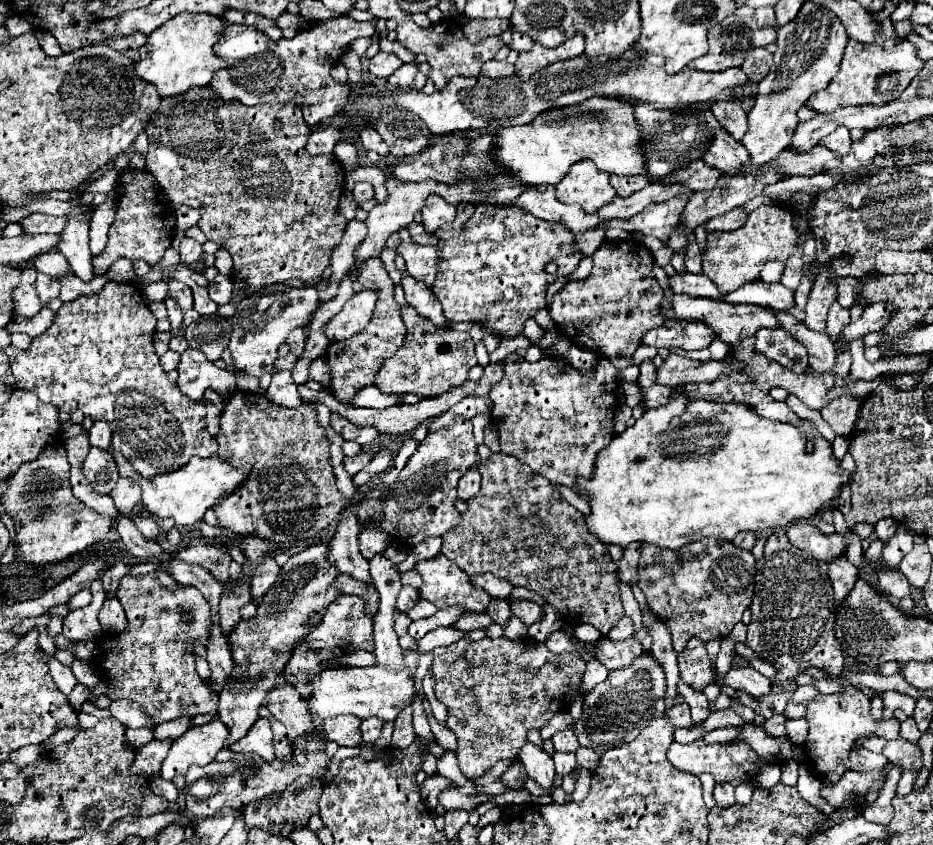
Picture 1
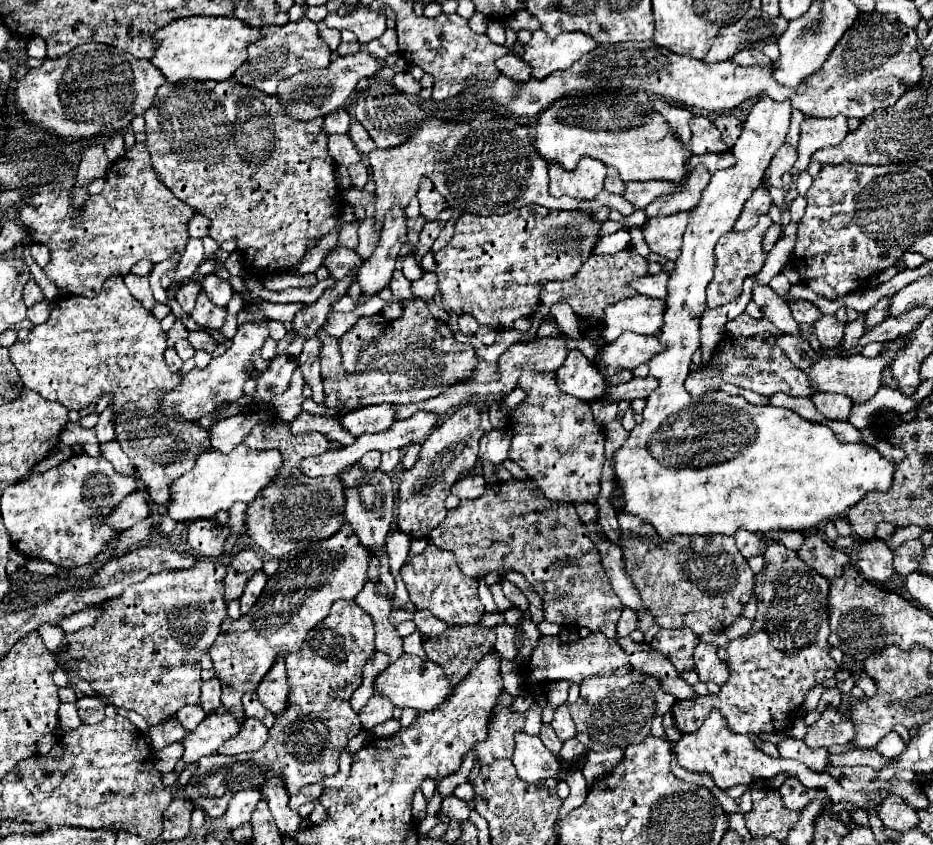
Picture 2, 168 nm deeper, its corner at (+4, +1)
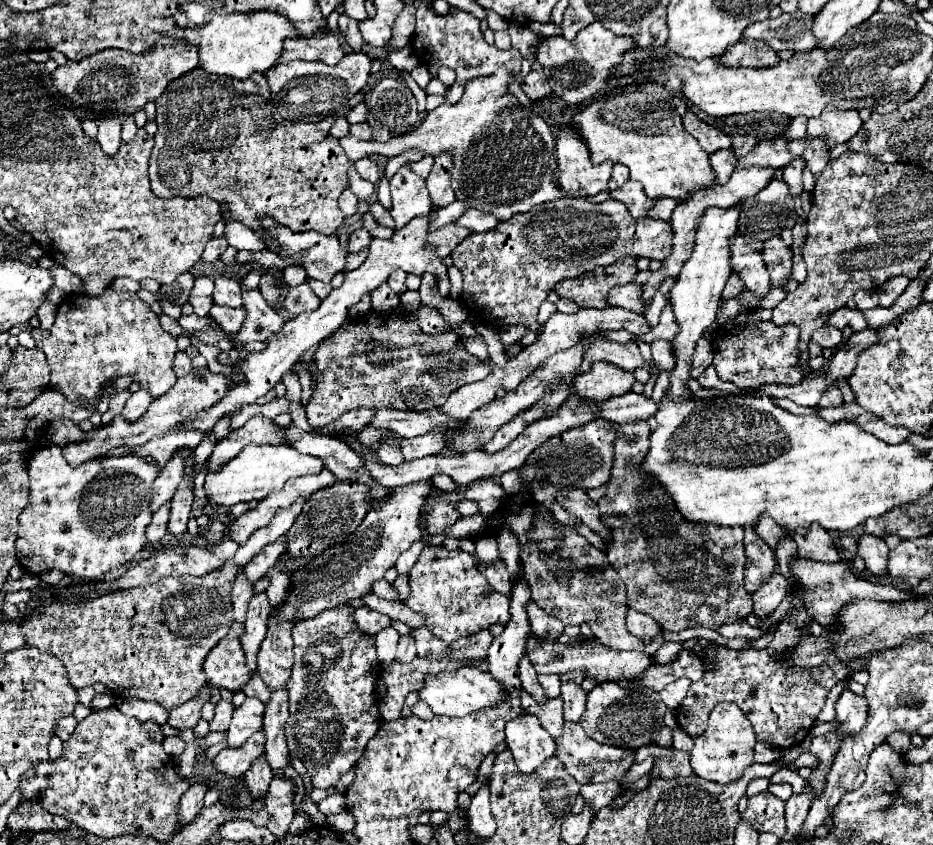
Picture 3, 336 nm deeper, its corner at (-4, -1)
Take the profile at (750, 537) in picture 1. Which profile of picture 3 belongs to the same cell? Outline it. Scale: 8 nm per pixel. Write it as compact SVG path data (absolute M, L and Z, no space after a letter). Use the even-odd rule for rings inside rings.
M746 528L744 532L744 546L746 546L746 578L744 588L754 594L766 578L776 568L776 556L770 546L754 532L754 528Z

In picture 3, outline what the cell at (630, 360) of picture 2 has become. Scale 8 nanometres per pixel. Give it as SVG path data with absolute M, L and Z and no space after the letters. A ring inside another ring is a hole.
M596 362L592 368L580 376L574 378L576 384L576 396L580 398L592 398L592 400L608 400L612 396L626 394L632 384L636 382L634 372L624 370L610 362Z

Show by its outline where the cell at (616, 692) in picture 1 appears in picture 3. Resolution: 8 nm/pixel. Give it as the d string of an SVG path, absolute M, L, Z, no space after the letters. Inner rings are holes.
M600 682L588 692L586 712L582 716L582 728L590 738L598 744L618 746L618 748L638 748L652 744L656 732L660 732L664 724L664 714L668 706L660 700L658 692L650 688L634 688L624 690L618 682Z

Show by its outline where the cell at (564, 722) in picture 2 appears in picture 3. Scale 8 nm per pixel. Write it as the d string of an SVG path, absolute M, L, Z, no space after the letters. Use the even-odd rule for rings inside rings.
M574 682L562 684L562 700L564 700L564 720L578 724L586 708L586 692L582 690L582 686Z

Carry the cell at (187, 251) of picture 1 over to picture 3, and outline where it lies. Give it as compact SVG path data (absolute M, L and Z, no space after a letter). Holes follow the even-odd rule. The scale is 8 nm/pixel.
M212 238L212 240L206 244L200 262L216 262L226 248L228 248L228 244L226 244L224 238Z

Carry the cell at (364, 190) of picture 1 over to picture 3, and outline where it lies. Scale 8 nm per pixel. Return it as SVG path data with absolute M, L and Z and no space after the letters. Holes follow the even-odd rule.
M362 158L362 160L358 160L354 166L356 166L358 174L360 174L364 180L368 180L368 182L372 182L372 184L378 184L378 182L380 182L380 170L378 170L378 164L376 164L374 160Z

